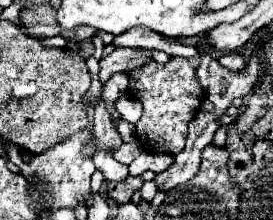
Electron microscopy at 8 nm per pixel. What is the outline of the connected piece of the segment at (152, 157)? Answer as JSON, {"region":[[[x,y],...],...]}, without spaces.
{"region":[[[142,153],[140,157],[136,157],[130,163],[130,175],[140,177],[144,171],[154,171],[154,173],[162,173],[166,171],[170,165],[174,163],[174,155],[166,155],[166,153]]]}

